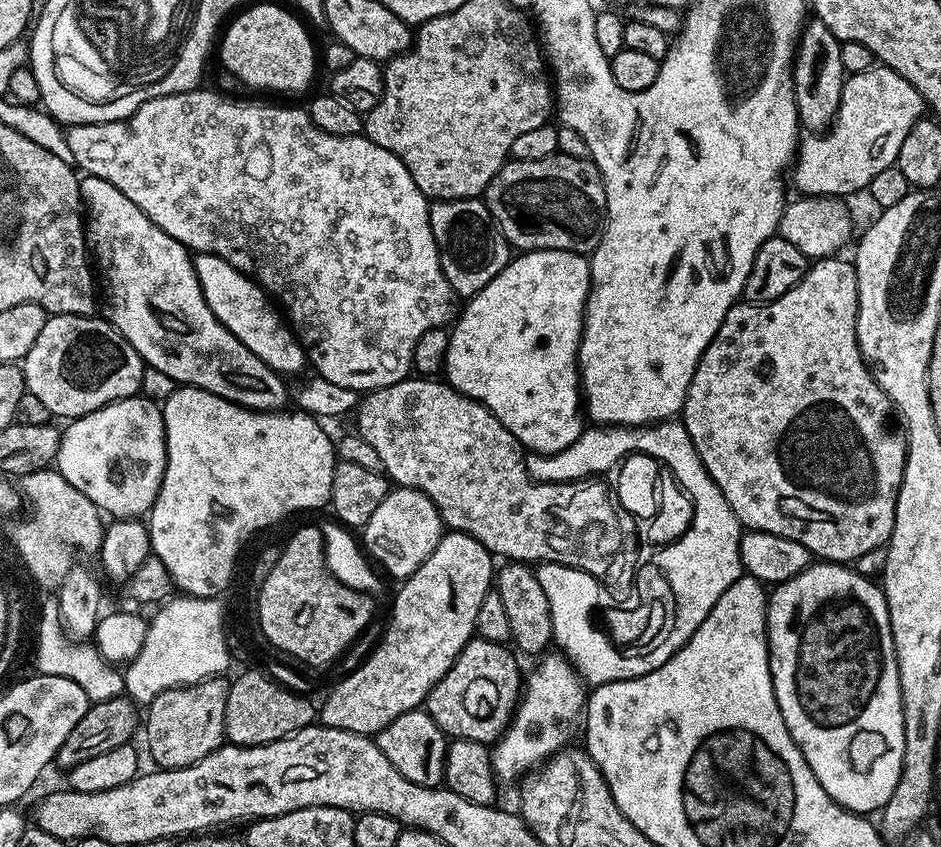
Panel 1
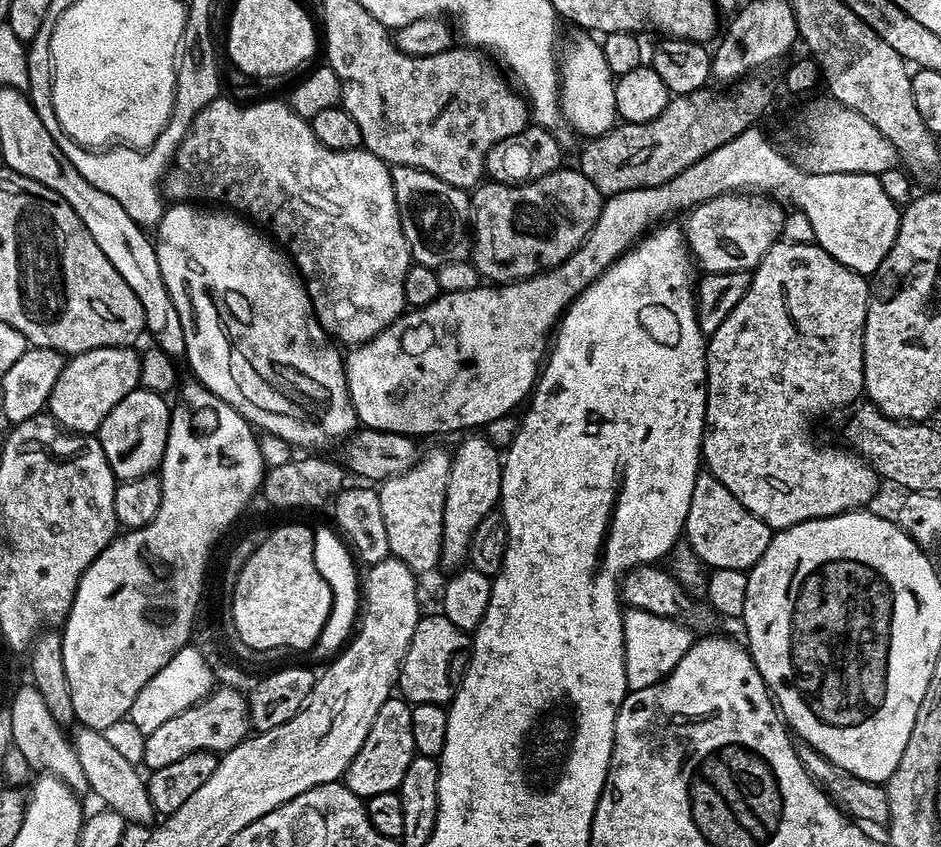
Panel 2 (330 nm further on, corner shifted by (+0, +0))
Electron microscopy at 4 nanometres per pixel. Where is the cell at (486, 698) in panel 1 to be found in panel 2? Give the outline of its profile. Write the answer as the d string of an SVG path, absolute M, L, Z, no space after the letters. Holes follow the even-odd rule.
M442 614L436 616L421 615L414 626L414 634L410 638L410 646L400 663L398 688L403 699L415 706L418 704L451 704L456 691L468 670L468 660L472 656L473 637L467 632L458 630L450 618Z

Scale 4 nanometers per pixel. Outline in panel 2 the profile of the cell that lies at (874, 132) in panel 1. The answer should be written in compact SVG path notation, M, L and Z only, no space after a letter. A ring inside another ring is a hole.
M748 194L715 196L697 204L687 213L686 244L695 263L699 267L701 264L705 273L748 272L755 269L770 246L781 239L785 209L756 208L751 198Z

